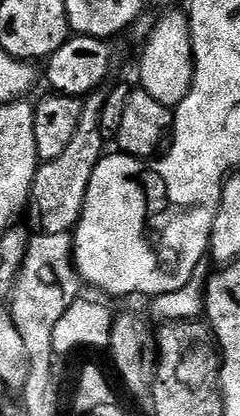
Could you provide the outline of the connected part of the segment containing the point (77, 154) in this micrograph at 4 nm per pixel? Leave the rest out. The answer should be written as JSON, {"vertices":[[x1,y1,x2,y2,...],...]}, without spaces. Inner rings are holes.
{"vertices":[[95,91,83,98,74,139,70,139,66,151,62,151,58,159,43,162,34,175,30,209,31,212,36,212,36,217,40,220,39,228,43,232,72,233,80,222,80,212,84,209,86,191,94,175,94,167,98,167,100,158,106,153,106,138,100,134,100,115,107,98,108,94,104,91]]}

